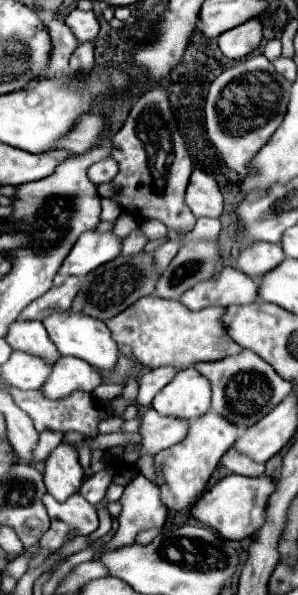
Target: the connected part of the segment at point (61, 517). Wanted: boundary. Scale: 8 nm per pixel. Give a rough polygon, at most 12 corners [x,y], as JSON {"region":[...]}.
{"region":[[76,493],[42,501],[50,531],[40,549],[54,553],[78,535],[98,529],[96,509]]}

